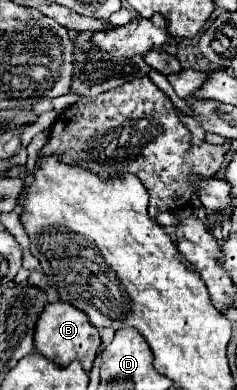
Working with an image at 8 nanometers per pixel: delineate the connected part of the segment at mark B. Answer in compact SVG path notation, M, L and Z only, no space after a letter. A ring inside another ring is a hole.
M53 302L43 308L43 312L35 324L33 342L35 342L35 350L39 354L43 354L47 360L51 360L53 364L67 366L73 360L77 360L77 362L81 362L83 370L89 372L93 366L93 360L97 356L101 338L99 338L97 328L89 324L89 318L81 310L77 310L65 302Z

